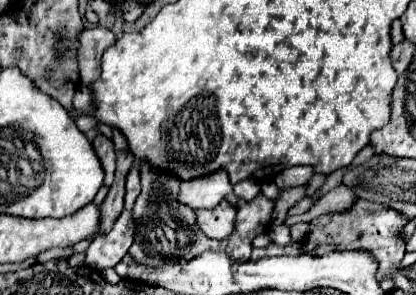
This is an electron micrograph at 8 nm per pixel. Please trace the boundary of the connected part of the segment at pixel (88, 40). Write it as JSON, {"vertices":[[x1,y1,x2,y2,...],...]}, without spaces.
{"vertices":[[93,27,93,29,83,29,77,35,77,63,79,63,79,75,81,83,91,85,93,79,99,77,101,73,101,55,107,47,115,43,115,35,105,29,105,27]]}

